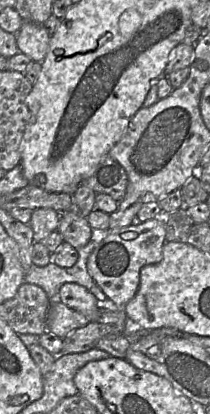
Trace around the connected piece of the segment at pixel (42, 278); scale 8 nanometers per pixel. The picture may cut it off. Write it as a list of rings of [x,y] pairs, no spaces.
[[[90,240],[85,246],[79,248],[77,262],[69,268],[59,267],[53,262],[46,266],[33,264],[25,275],[25,282],[41,287],[51,303],[60,302],[58,293],[63,284],[75,283],[86,288],[97,298],[100,310],[118,311],[123,309],[118,308],[105,296],[88,273],[87,261],[97,244]]]

